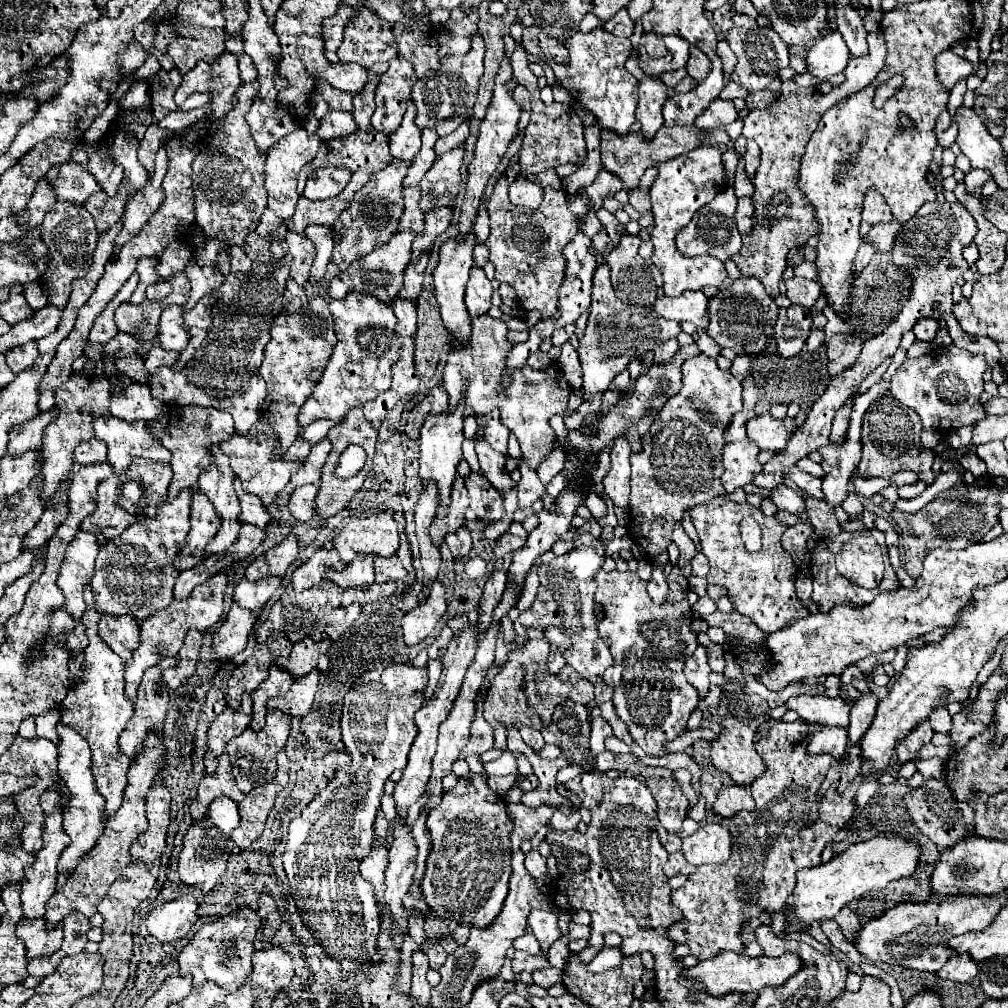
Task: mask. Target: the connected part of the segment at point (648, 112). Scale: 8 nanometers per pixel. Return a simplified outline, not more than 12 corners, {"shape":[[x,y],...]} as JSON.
{"shape":[[645,76],[639,84],[637,122],[645,140],[663,126],[667,86]]}

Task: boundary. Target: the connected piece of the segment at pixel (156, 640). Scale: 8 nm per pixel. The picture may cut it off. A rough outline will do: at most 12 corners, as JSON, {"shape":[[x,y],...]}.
{"shape":[[223,572],[195,586],[141,624],[125,662],[125,692],[135,700],[143,672],[181,650],[187,630],[223,616]]}

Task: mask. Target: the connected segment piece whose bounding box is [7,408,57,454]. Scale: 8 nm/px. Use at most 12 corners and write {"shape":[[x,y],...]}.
{"shape":[[57,408],[17,424],[9,432],[9,454],[41,446],[43,428]]}

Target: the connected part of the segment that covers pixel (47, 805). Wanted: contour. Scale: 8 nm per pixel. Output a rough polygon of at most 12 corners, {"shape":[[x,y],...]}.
{"shape":[[59,794],[41,796],[45,844],[21,886],[23,920],[45,916],[69,844]]}

